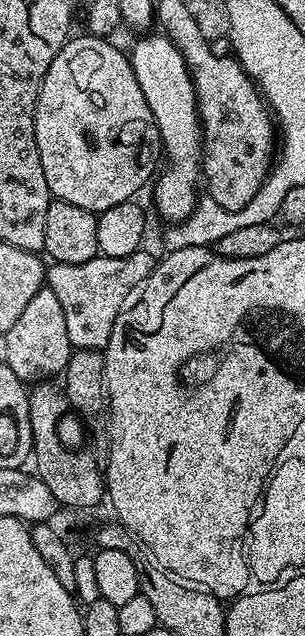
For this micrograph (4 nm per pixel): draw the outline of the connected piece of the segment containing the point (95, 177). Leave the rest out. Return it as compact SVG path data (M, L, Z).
M89 35L71 36L66 46L52 59L48 71L44 75L44 83L38 92L38 102L34 108L34 138L36 147L40 151L40 167L44 167L44 179L48 179L51 198L72 203L72 207L84 207L84 211L92 214L108 211L108 207L116 207L116 203L124 203L137 198L142 188L151 184L156 170L160 165L160 158L163 156L162 136L158 130L156 119L148 107L148 99L144 99L144 91L140 91L140 83L136 83L136 75L130 66L130 58L125 52L122 53L116 46L110 45L109 40Z

